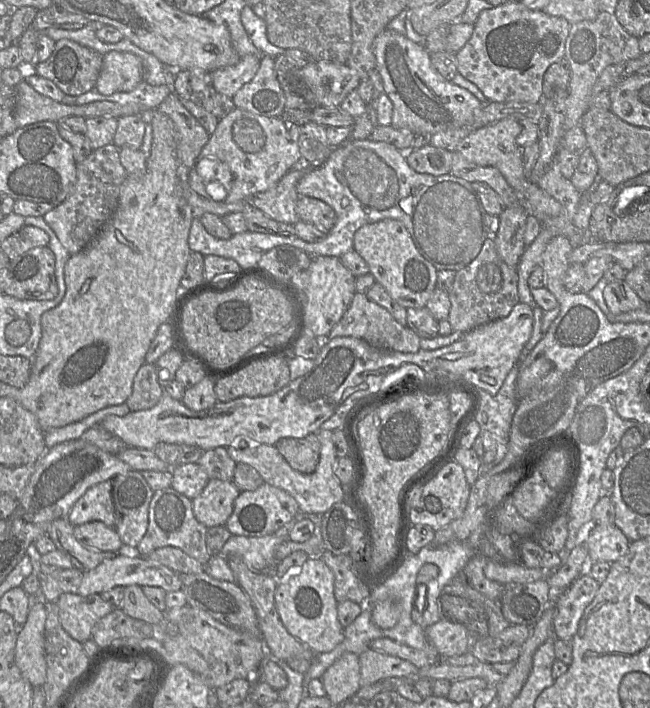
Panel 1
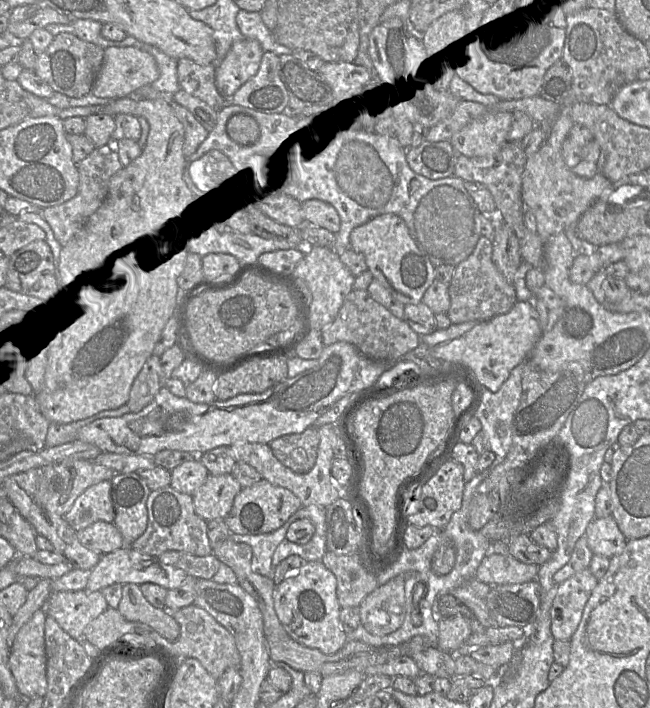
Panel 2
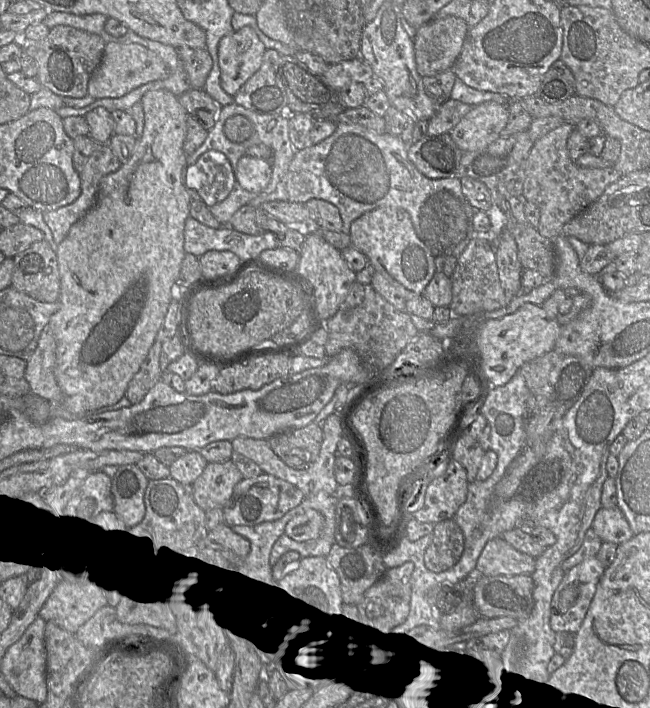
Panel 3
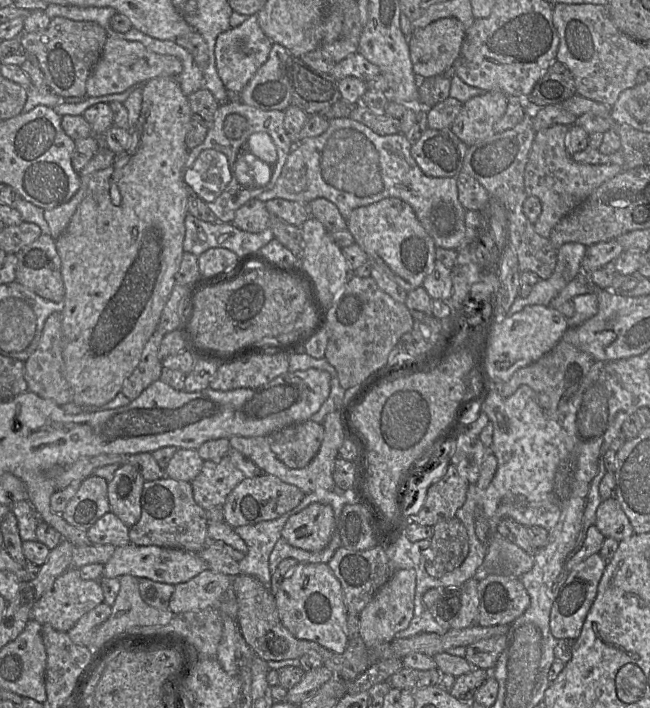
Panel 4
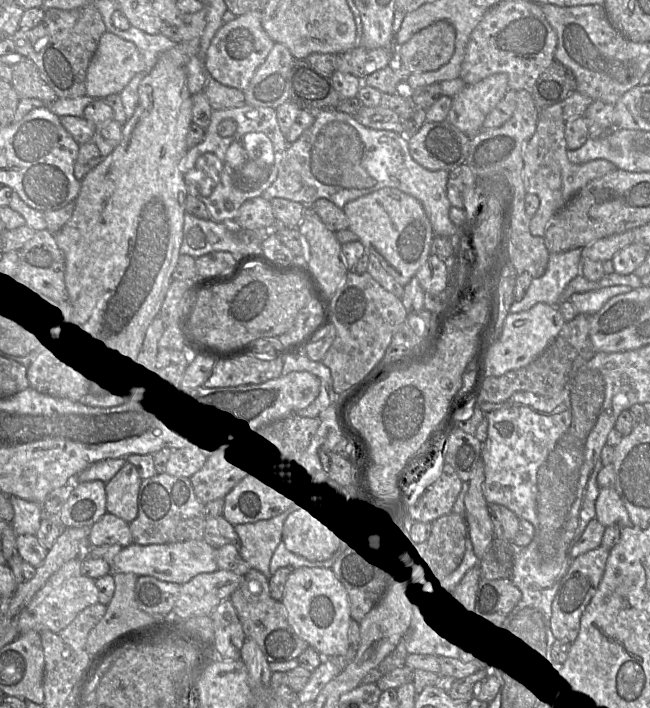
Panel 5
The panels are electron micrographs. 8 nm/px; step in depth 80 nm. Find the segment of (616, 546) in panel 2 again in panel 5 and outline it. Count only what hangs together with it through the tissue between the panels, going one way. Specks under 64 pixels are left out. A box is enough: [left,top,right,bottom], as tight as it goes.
[595,487,632,529]

